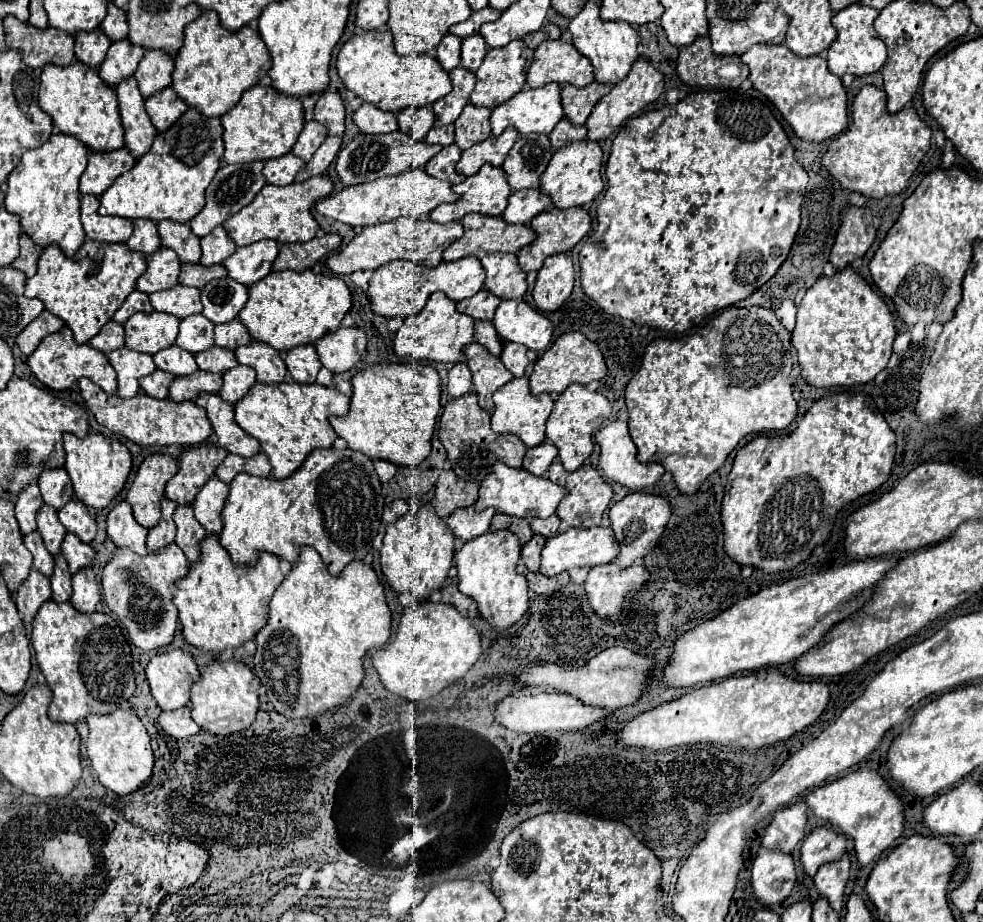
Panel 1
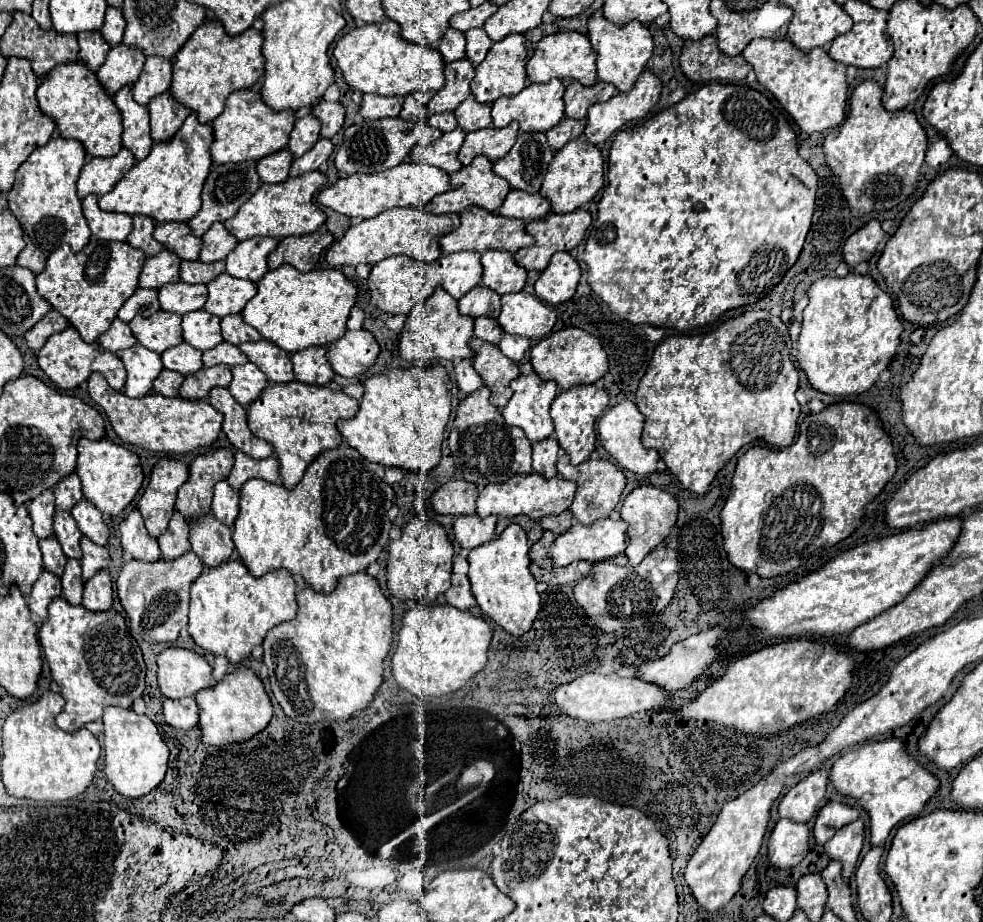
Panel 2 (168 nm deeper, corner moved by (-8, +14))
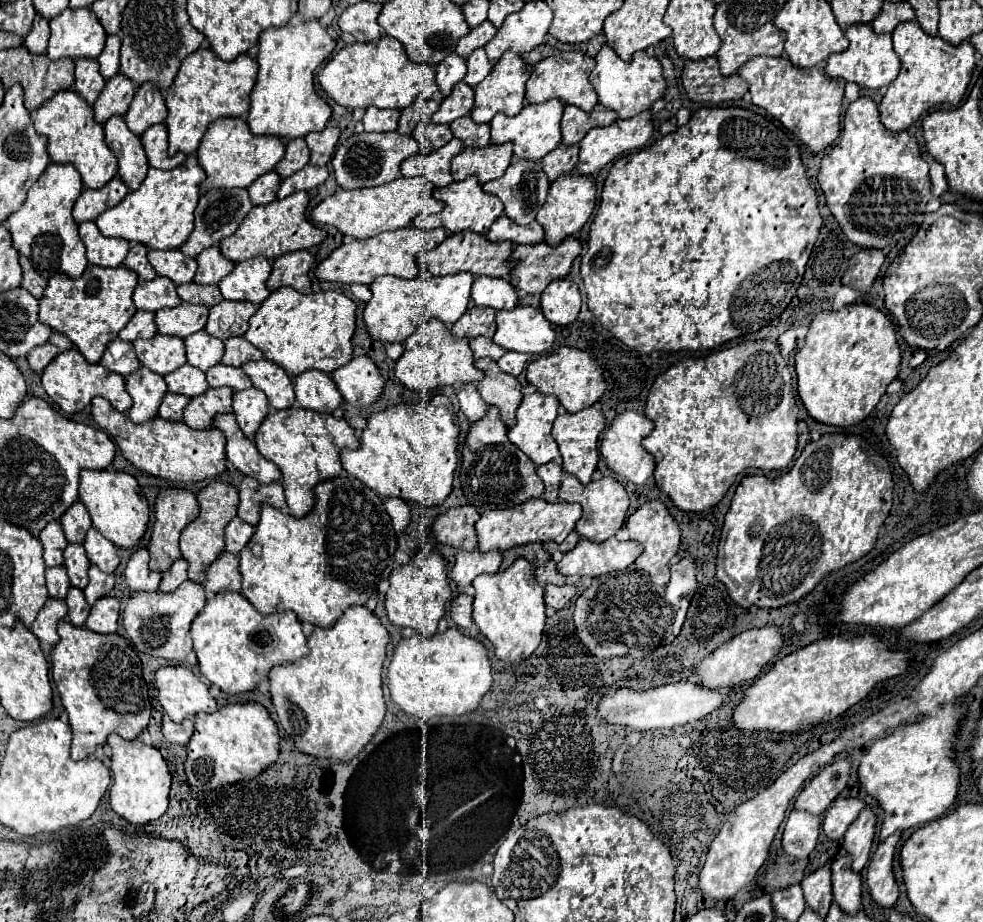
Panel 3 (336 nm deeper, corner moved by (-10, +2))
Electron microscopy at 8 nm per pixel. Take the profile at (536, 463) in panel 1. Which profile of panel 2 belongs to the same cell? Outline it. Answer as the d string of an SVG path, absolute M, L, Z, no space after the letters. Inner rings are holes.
M547 438L541 444L533 444L533 472L541 474L543 478L557 476L555 462L559 454L559 444L555 438Z

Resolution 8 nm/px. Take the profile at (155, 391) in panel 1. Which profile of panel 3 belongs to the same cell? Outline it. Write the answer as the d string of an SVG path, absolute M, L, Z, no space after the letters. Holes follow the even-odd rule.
M167 392L161 408L159 408L159 416L165 420L181 420L183 418L183 408L189 404L187 396L177 396L173 392Z

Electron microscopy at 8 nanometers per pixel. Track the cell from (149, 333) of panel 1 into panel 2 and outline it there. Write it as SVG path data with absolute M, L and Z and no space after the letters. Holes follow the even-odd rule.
M159 310L151 316L145 316L139 312L129 322L129 328L131 328L131 332L139 344L143 344L145 348L149 348L157 354L183 342L181 316L175 316L173 312Z

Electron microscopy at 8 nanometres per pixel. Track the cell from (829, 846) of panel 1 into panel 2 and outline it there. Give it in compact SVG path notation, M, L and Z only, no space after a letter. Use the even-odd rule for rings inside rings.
M829 802L825 804L815 820L815 828L813 828L813 836L817 840L817 844L825 844L827 840L831 840L831 836L847 822L857 820L859 818L859 810L855 806L843 804L843 802Z

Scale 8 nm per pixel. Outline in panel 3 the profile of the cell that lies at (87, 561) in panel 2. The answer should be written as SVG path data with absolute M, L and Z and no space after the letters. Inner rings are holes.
M91 564L91 568L89 568L89 584L83 590L87 604L91 606L91 604L95 604L97 598L107 596L111 592L113 584L115 584L115 576L113 574L105 574L95 564Z

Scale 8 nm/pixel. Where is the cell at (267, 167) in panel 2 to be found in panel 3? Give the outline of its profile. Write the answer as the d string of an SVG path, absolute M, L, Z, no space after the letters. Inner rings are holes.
M271 170L271 172L259 176L247 190L249 190L251 202L253 202L255 206L259 206L259 204L269 204L269 202L273 202L275 196L277 196L279 186L281 186L281 176L279 176L275 170Z

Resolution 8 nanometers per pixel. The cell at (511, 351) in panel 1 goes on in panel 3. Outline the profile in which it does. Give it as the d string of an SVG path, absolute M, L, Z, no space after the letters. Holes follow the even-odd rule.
M505 352L497 364L503 372L507 374L513 374L513 376L519 376L525 368L525 364L529 362L529 354L523 354L523 352Z

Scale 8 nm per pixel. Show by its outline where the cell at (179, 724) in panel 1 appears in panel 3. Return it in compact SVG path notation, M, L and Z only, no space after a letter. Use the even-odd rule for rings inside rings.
M167 714L163 716L163 736L171 744L187 744L191 734L193 734L193 722L183 720L181 724L175 724Z

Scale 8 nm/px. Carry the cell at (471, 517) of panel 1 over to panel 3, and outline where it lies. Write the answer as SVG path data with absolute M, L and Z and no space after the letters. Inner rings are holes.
M457 552L455 566L451 570L451 580L461 584L471 584L475 576L483 572L497 572L501 566L501 552Z

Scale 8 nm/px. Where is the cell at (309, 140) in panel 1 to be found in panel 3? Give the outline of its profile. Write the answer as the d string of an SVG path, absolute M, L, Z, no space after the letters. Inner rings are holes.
M297 138L297 140L287 142L287 152L285 152L283 160L275 166L275 170L279 176L287 178L287 176L299 172L307 162L309 162L309 148L305 144L305 138Z

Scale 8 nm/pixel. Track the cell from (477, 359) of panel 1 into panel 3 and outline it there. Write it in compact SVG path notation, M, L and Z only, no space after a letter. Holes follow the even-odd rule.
M477 358L475 366L485 372L485 378L477 382L477 390L481 398L487 404L493 404L499 408L499 414L505 426L513 426L515 410L523 398L519 380L515 376L509 376L507 372L501 372L501 368L497 368L497 362L489 358Z

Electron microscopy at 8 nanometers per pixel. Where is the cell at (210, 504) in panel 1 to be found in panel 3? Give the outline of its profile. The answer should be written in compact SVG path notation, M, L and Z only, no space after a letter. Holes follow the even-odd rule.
M235 516L225 528L225 550L237 556L251 536L253 536L253 526Z

